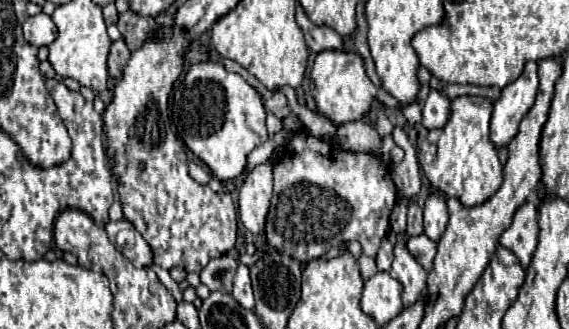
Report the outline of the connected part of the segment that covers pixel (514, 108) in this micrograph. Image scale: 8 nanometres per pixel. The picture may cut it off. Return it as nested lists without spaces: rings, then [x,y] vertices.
[[[527,63],[521,77],[507,87],[503,87],[501,97],[493,103],[491,115],[491,143],[497,149],[509,145],[509,141],[519,131],[519,123],[523,115],[535,101],[537,95],[537,63]]]

